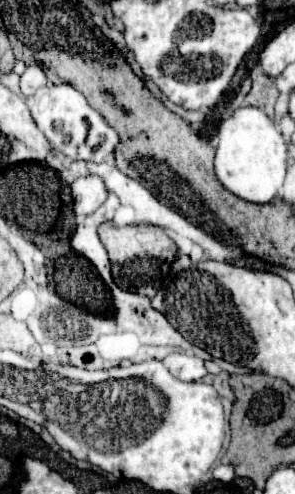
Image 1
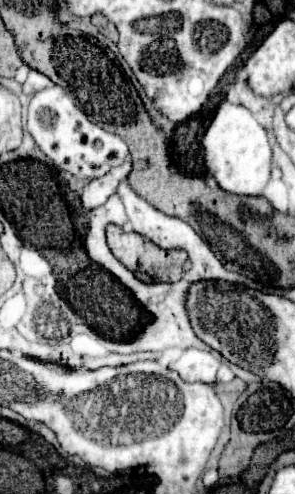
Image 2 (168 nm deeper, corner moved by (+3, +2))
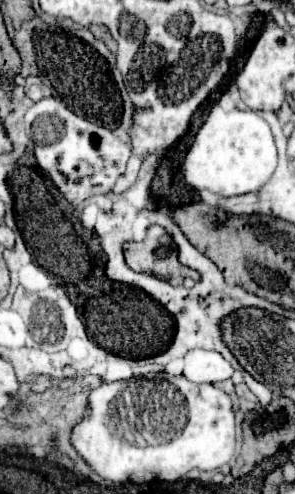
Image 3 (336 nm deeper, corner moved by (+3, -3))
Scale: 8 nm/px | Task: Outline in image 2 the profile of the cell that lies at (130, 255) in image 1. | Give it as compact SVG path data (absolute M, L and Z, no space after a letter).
M108 227L108 245L114 253L114 257L126 265L138 279L148 279L148 281L180 281L182 277L182 267L188 259L184 251L168 251L152 243L140 233L124 233L120 227Z

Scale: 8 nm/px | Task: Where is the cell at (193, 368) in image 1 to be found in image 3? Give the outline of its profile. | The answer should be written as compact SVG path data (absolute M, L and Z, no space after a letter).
M204 350L204 364L192 364L192 368L188 368L188 372L184 372L184 376L190 382L196 384L216 384L222 380L228 380L232 376L234 368L218 354L218 352L208 352Z

